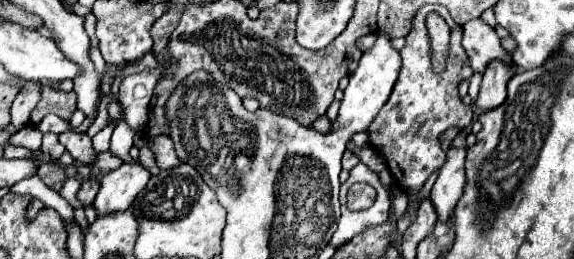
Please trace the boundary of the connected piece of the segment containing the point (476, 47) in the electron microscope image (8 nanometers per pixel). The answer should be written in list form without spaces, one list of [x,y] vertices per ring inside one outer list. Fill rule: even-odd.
[[[481,18],[463,24],[463,48],[467,50],[475,72],[483,72],[491,60],[511,62],[511,56],[507,56],[499,44],[497,32]]]

